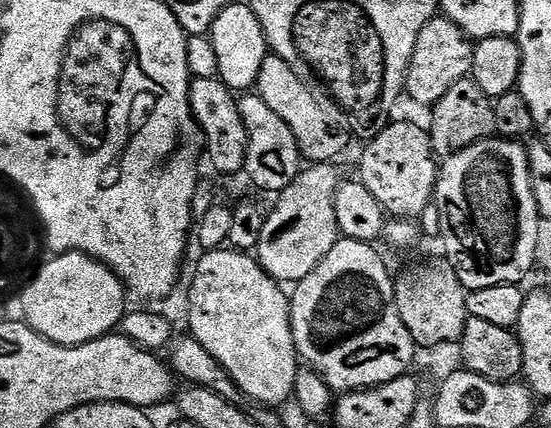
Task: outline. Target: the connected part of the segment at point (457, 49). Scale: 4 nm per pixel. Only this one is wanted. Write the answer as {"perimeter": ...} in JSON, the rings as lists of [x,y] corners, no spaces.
{"perimeter":[[[443,16],[431,18],[418,32],[418,44],[414,44],[414,56],[408,66],[408,77],[404,80],[404,89],[407,97],[412,97],[420,106],[431,108],[436,105],[454,84],[469,77],[472,72],[472,48],[473,43],[467,34]]]}

